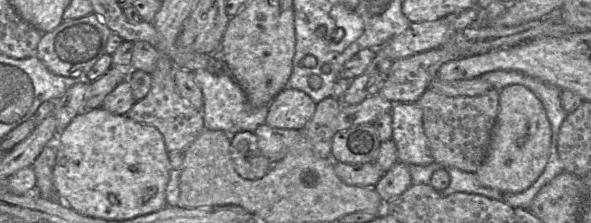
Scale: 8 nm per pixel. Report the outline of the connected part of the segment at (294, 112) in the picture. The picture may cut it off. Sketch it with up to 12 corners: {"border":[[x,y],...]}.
{"border":[[285,87],[269,104],[265,123],[303,130],[316,104]]}

